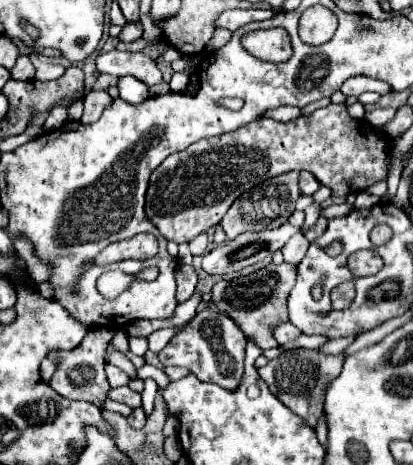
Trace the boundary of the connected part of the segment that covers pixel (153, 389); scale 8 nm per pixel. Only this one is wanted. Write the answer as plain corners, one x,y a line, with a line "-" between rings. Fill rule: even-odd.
152,378
144,380
144,390
142,390
142,408
146,410
146,414
152,412
154,408
154,398
156,398
156,392
158,392
158,386

